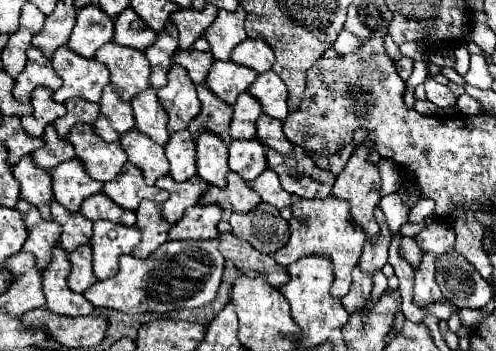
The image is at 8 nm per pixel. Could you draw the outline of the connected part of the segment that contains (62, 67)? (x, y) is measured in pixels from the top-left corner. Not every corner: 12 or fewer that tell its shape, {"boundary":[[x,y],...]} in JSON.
{"boundary":[[62,46],[52,66],[64,80],[56,102],[98,102],[110,72]]}

